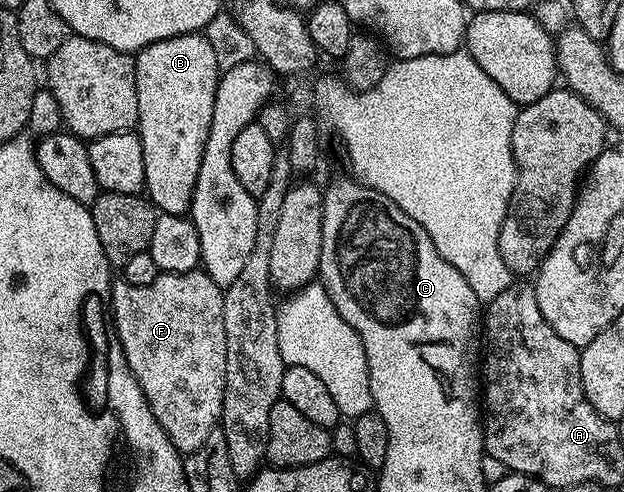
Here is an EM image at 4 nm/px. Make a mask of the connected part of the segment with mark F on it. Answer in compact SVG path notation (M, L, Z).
M202 271L194 273L160 273L153 283L137 287L122 279L111 286L110 316L119 337L125 359L157 419L169 435L173 447L186 455L205 443L223 415L225 395L225 307L224 290Z

